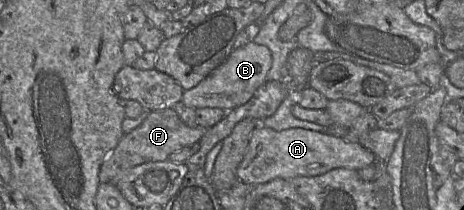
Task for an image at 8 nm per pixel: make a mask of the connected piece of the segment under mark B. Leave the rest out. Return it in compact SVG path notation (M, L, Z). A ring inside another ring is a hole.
M255 42L235 48L228 58L195 87L185 90L181 102L187 107L221 108L229 111L247 103L255 91L267 81L272 66L271 51Z

